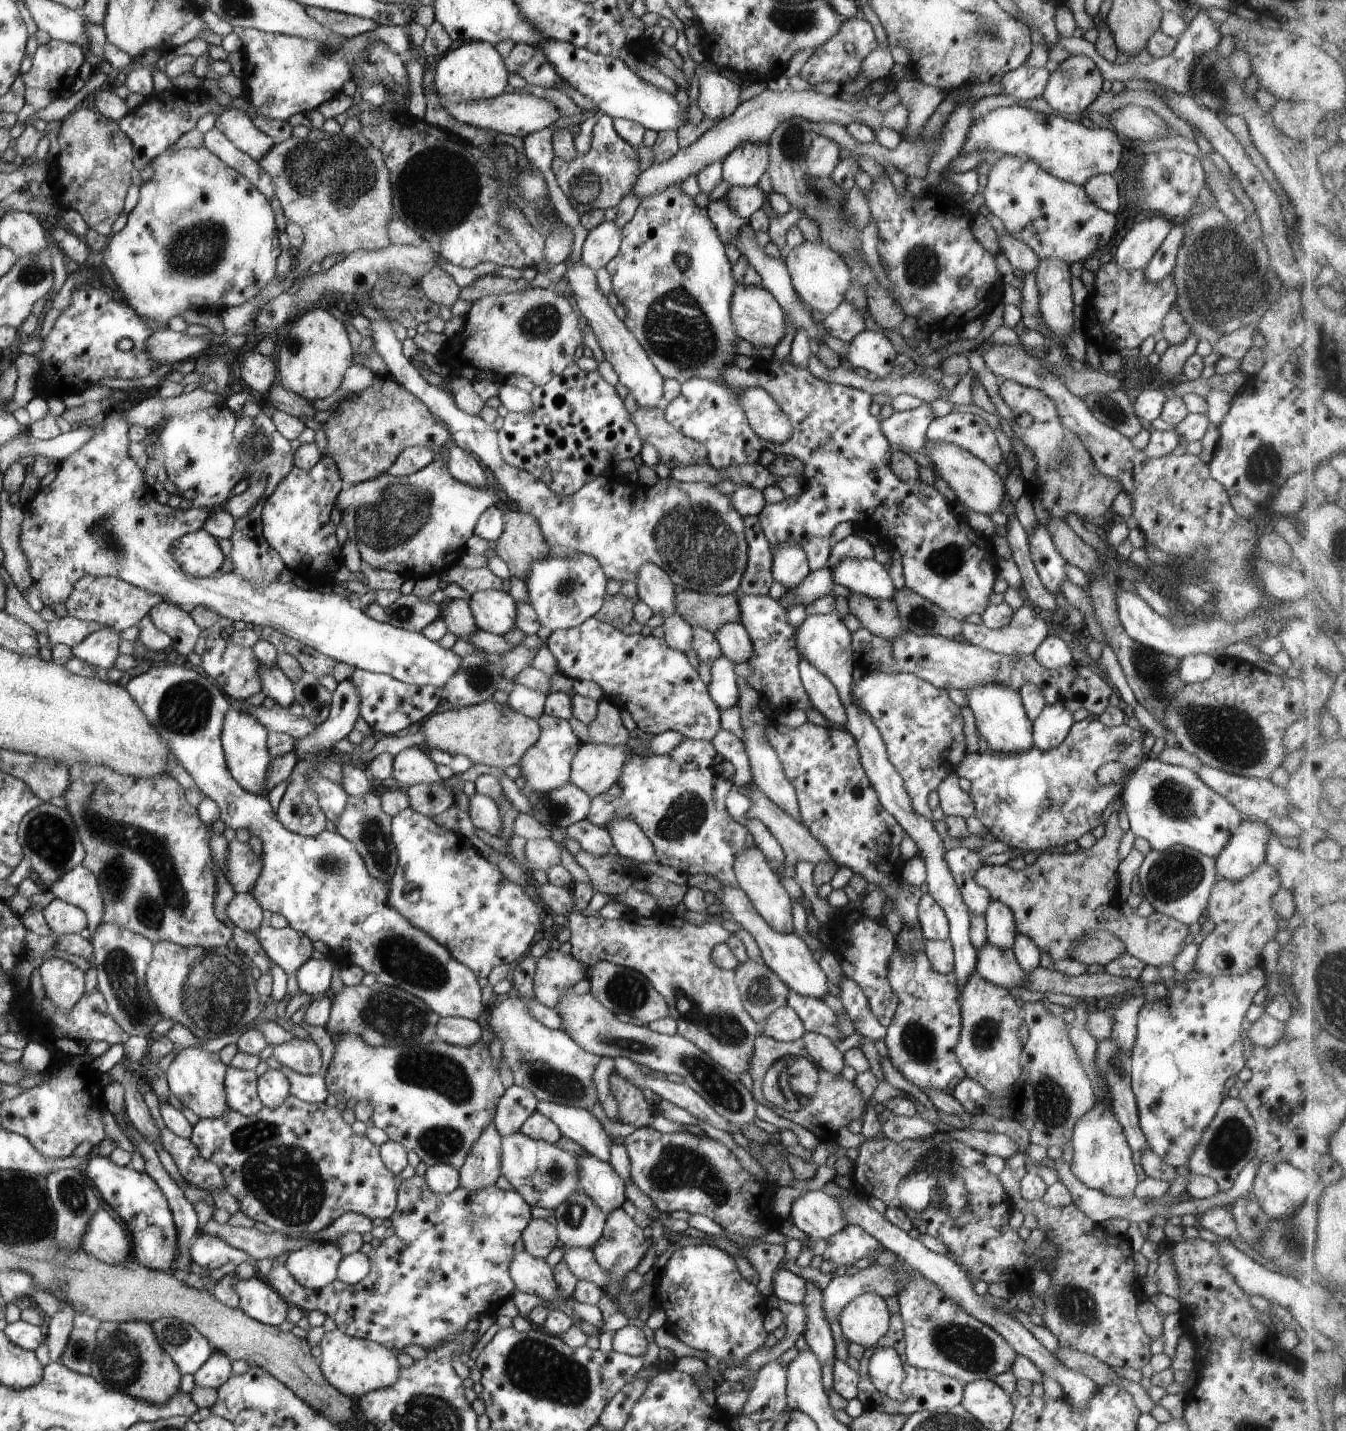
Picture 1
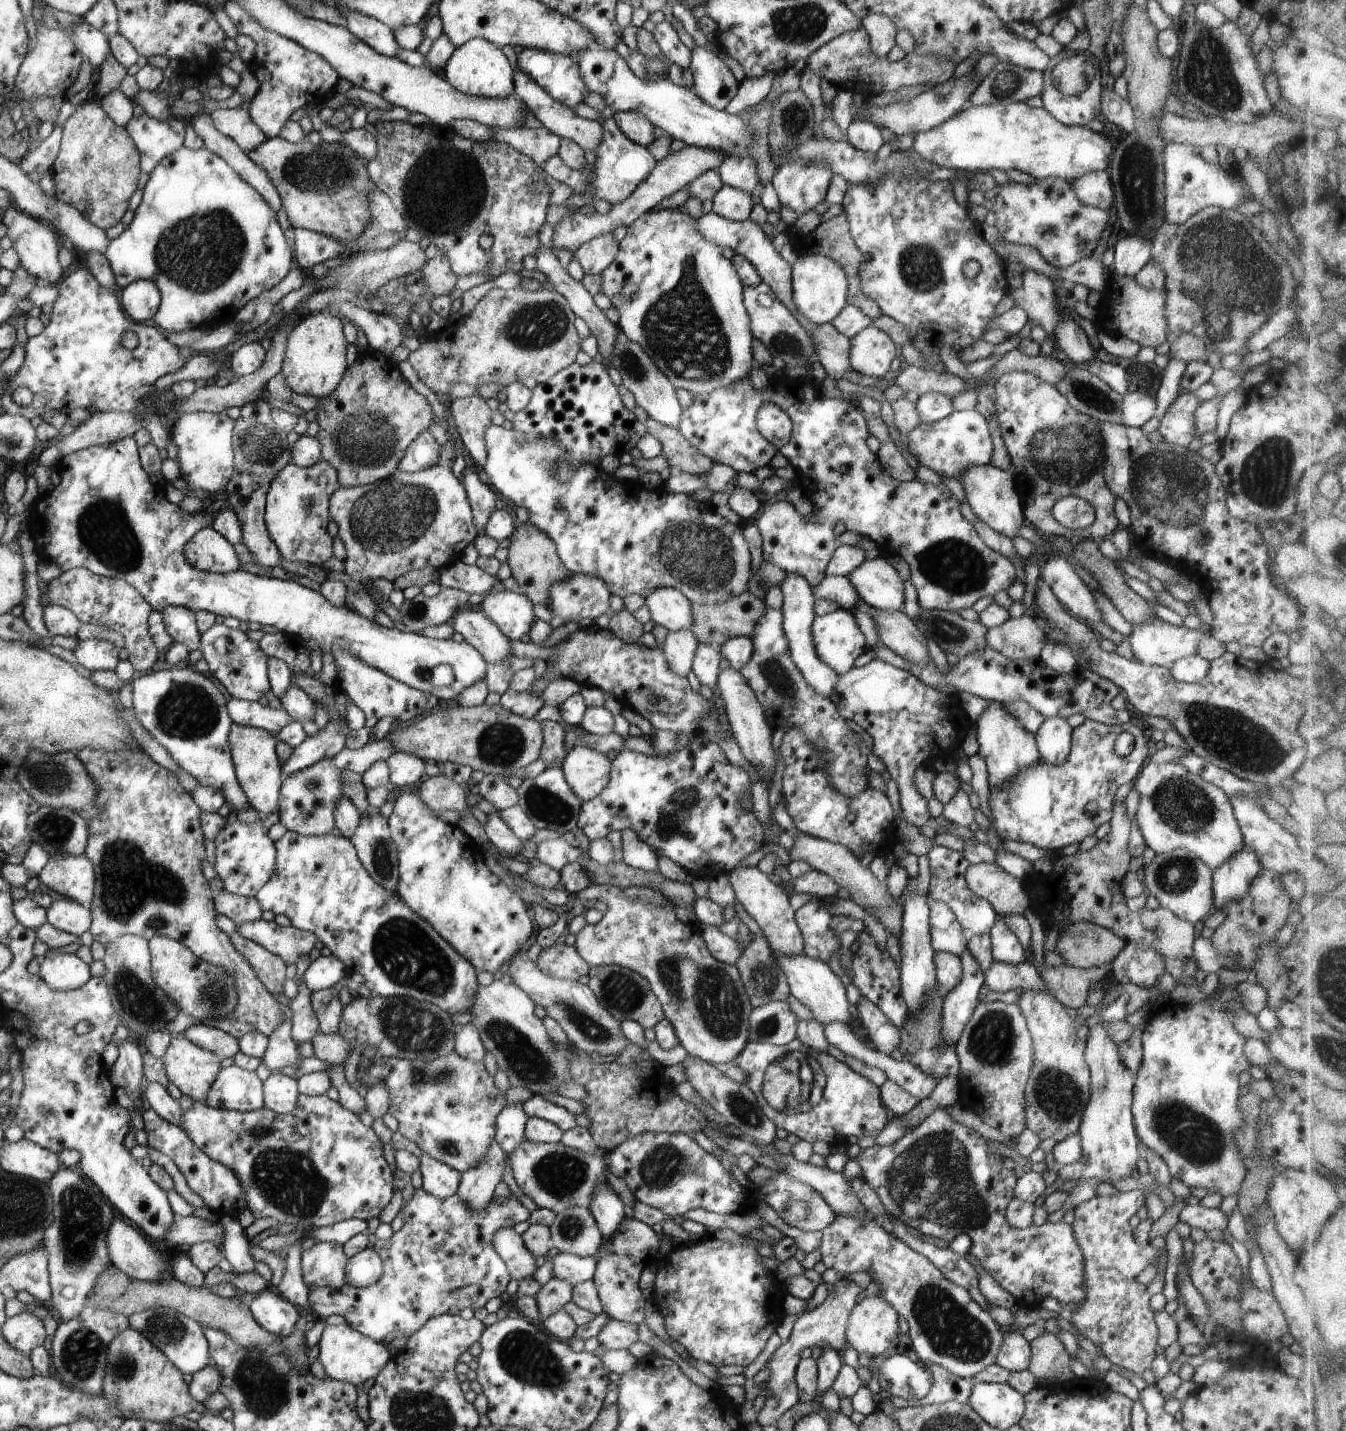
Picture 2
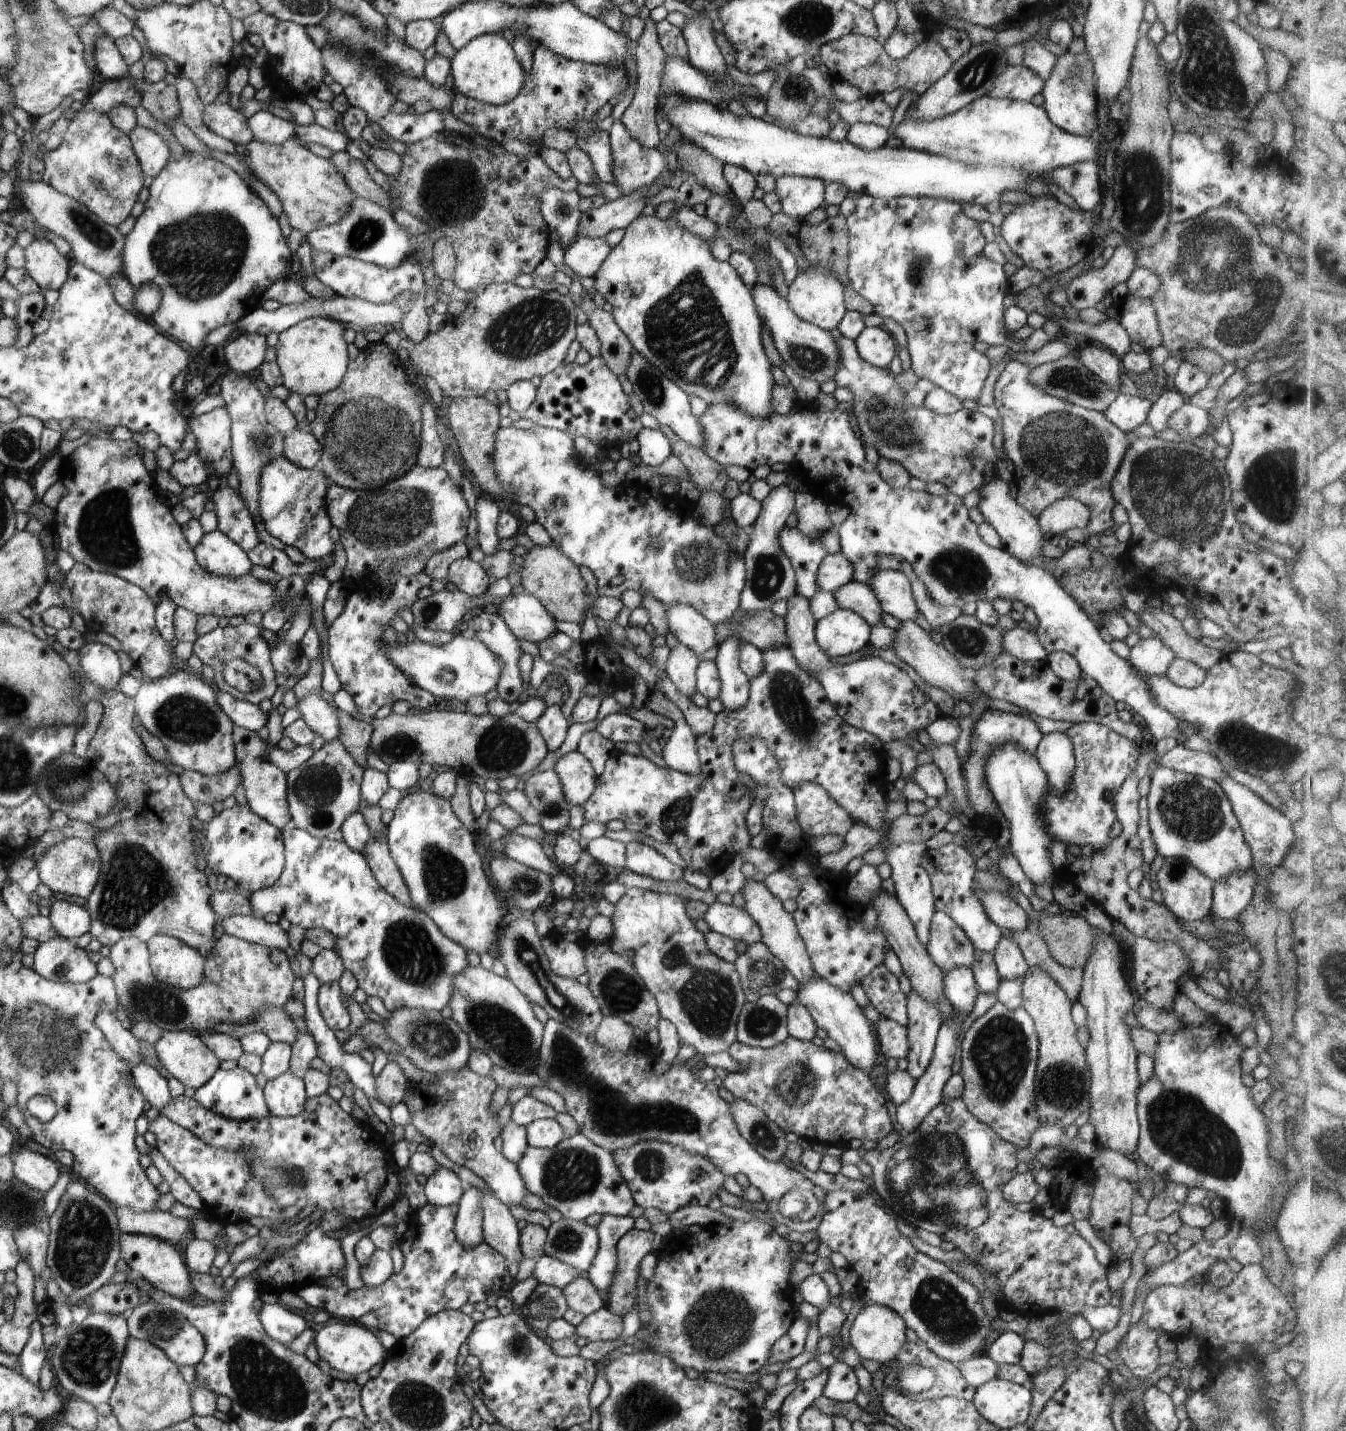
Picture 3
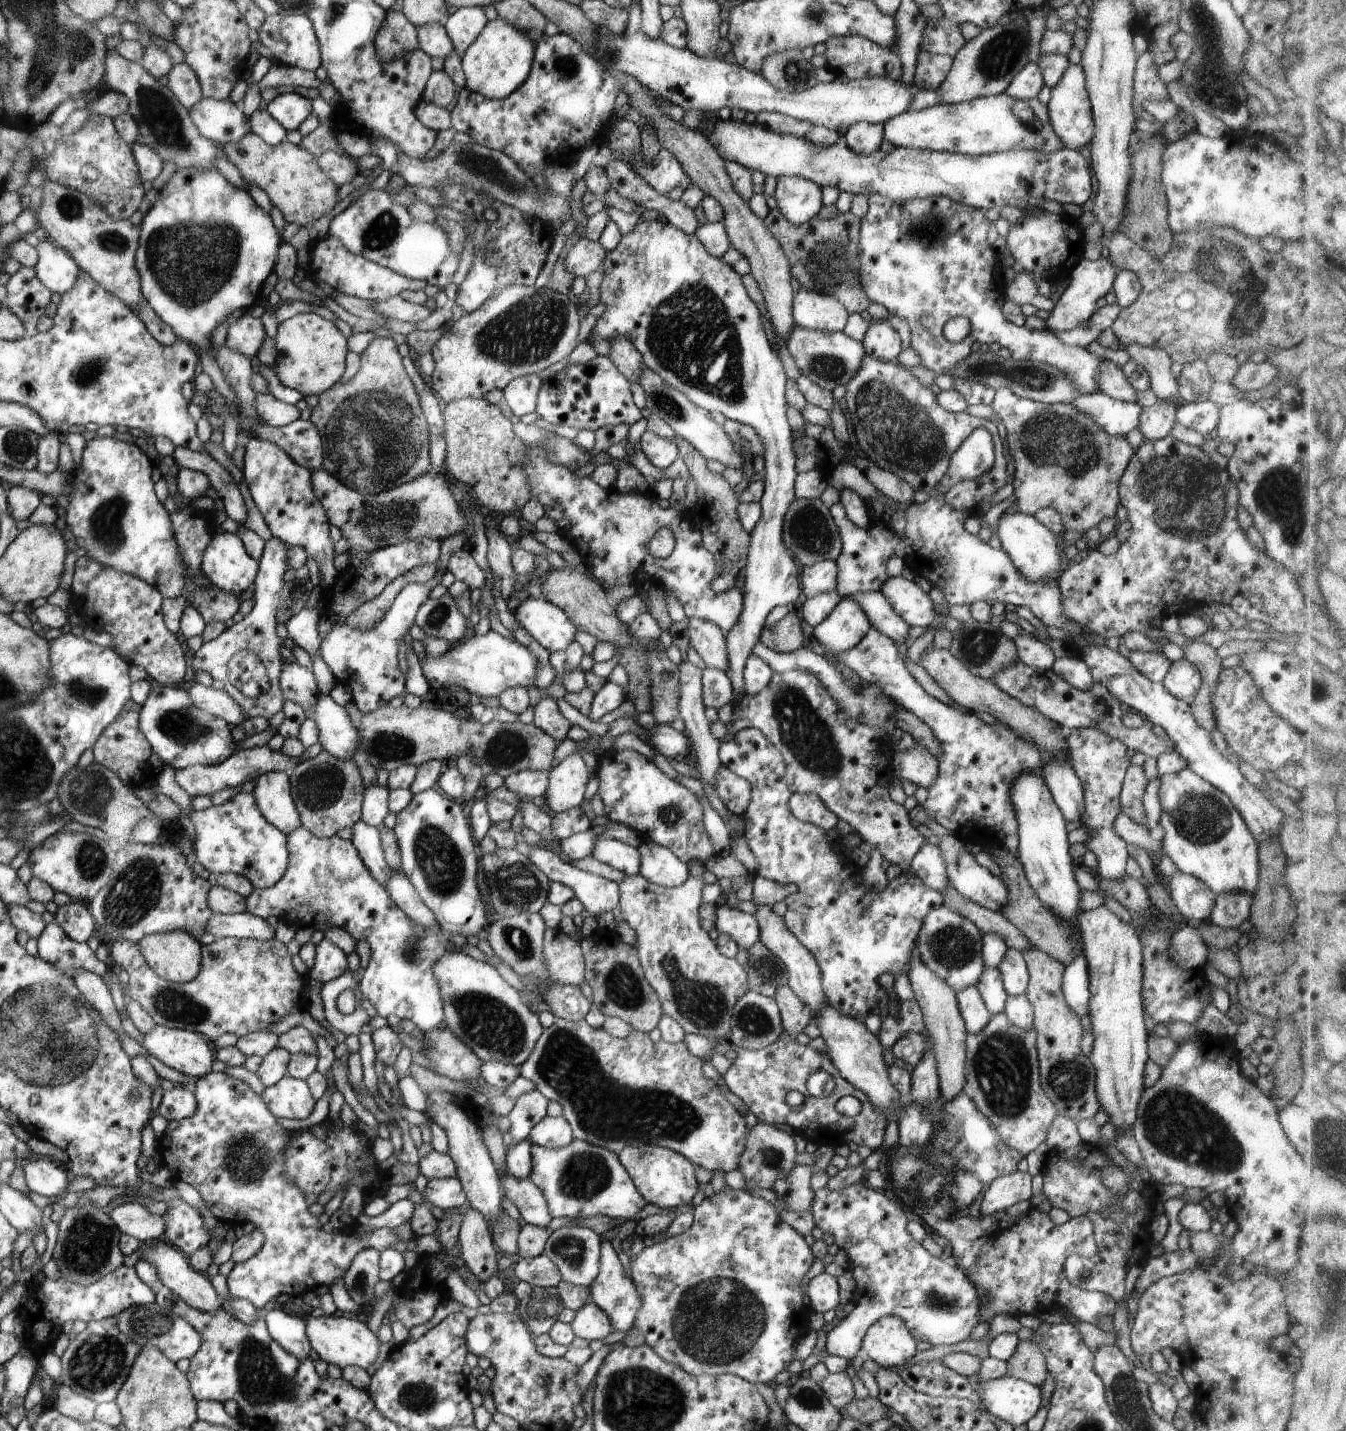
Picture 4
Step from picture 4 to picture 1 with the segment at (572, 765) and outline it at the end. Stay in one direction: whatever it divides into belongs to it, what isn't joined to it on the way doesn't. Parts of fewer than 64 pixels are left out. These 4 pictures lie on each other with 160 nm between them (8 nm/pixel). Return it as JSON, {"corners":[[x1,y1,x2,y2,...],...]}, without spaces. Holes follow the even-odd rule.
{"corners":[[582,743,571,762,570,782,594,798,618,782,624,763,634,755,628,744]]}

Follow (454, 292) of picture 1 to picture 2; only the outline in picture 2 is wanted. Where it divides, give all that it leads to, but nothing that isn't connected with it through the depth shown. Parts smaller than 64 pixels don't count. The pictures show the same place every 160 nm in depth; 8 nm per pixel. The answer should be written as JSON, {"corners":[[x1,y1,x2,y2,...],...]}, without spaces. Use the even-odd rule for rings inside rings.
{"corners":[[440,252,431,260,427,260,421,272,425,276,427,288,434,293,434,297,450,295,456,289,459,278,452,272,448,258]]}

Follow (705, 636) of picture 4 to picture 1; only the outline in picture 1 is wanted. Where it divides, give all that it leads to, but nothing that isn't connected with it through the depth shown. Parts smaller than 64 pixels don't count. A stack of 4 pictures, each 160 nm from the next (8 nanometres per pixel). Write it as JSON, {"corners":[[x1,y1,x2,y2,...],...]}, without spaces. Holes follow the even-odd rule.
{"corners":[[657,564,642,565,635,578,640,601,648,603,654,614,660,612,666,618,675,612,675,584]]}

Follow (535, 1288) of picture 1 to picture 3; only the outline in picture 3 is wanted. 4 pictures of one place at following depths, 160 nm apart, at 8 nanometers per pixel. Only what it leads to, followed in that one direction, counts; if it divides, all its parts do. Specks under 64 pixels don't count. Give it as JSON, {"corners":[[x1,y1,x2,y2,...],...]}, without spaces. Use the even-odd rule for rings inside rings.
{"corners":[[479,1189,482,1192,482,1214,483,1214,483,1228,484,1228,484,1243,489,1245,495,1252,502,1254,509,1264,516,1264,524,1258,520,1252,519,1246,519,1230,517,1221,510,1213,510,1209,506,1207,492,1192]]}

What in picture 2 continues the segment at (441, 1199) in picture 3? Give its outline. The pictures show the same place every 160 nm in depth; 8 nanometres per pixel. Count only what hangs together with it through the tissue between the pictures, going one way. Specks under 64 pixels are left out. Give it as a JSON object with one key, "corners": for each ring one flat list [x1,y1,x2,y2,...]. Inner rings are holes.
{"corners":[[426,1152,420,1157,422,1174,422,1189,440,1199,446,1199,457,1193,461,1173,446,1164,434,1160]]}

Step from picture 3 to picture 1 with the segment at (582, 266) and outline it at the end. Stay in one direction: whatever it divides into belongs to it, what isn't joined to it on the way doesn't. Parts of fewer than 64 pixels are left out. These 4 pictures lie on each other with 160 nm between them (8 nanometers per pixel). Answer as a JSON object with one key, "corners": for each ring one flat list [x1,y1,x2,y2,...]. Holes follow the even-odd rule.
{"corners":[[615,220,601,222,588,231,583,243,581,261,597,271,605,267,619,251,621,245,620,227]]}

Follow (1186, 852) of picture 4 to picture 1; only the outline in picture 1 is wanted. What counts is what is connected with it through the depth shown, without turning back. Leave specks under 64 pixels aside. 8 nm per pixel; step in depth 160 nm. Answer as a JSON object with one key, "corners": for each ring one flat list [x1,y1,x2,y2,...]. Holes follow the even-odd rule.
{"corners":[[1154,756,1146,757,1127,774,1118,796,1118,806,1124,806,1128,815,1129,830,1137,837,1148,840,1151,848,1158,852,1182,845,1215,859,1244,818,1226,797,1214,792,1195,772,1180,765,1162,762]]}

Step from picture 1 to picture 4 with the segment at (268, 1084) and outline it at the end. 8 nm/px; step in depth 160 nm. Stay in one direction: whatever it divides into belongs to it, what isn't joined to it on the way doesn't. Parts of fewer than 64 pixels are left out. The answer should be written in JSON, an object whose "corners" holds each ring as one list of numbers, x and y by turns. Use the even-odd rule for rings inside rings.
{"corners":[[289,1075,277,1084,266,1087,260,1096,274,1116,292,1120,308,1118,317,1103,308,1082]]}

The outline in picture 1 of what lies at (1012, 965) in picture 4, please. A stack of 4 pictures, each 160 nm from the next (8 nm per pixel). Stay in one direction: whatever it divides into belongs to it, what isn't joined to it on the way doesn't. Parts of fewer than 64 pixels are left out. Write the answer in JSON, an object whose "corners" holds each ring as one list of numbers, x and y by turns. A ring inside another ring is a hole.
{"corners":[[992,898,984,914,987,924,987,942,1000,948,1012,948,1016,935,1016,921,1010,907]]}

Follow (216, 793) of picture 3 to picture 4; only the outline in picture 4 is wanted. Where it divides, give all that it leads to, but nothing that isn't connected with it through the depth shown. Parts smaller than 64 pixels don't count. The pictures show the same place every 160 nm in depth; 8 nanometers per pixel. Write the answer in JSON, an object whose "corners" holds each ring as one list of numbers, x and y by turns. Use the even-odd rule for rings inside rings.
{"corners":[[260,746,250,749,238,749,234,756,230,756,229,760,224,760,222,764,216,765,200,765,184,769,175,769,174,777,178,786,185,790,190,797,208,796,211,797,216,792,224,790,224,788,237,788,244,785,250,780,257,780,262,774,272,771,281,771,290,773,299,764,299,758,290,758,281,751,276,752,270,746]]}

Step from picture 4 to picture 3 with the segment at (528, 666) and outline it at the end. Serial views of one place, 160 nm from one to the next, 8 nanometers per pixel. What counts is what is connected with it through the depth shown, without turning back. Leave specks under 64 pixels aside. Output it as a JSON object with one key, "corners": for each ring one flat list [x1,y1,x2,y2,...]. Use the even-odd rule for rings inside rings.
{"corners":[[454,636,444,645,426,644,415,639,404,644,390,644,386,653,402,672,406,672,406,677,413,685,430,692,435,699,454,698,466,702,476,696,485,696,496,688,502,674,502,662,498,660,498,656,487,648,482,640,475,637],[442,670,450,670,456,676,452,684,442,684,438,680]]}

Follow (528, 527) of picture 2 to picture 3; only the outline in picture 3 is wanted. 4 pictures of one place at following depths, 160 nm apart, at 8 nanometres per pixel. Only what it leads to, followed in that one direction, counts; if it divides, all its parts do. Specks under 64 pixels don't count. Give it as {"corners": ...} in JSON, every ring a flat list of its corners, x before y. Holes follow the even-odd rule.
{"corners":[[553,543,550,546,535,545,527,550,519,560,518,584,524,586,524,593,538,598,544,608,556,621,576,623,580,626,586,620,586,614,594,602,590,599,587,584,580,574,579,567,564,556]]}

